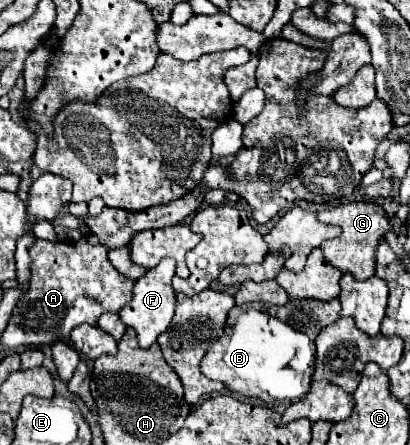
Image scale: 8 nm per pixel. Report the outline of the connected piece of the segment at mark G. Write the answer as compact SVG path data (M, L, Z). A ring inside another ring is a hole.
M352 201L346 205L334 207L334 209L320 211L318 221L326 223L326 225L338 225L342 229L342 235L338 239L326 241L320 247L324 257L328 259L328 263L332 263L342 273L350 273L356 281L372 277L374 275L374 253L376 253L378 241L382 239L382 235L393 229L389 218L382 213L380 205Z

